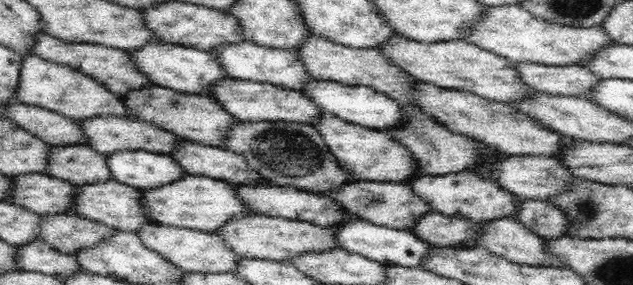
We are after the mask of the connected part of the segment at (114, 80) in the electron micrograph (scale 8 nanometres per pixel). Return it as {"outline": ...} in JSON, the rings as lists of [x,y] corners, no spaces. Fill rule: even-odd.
{"outline":[[[41,32],[32,43],[32,53],[45,60],[72,67],[80,71],[83,75],[89,75],[89,78],[93,78],[95,82],[99,82],[99,84],[106,87],[111,93],[121,96],[129,93],[129,90],[136,90],[141,86],[154,84],[151,83],[149,77],[137,71],[136,67],[132,66],[132,59],[130,59],[130,55],[128,55],[126,50],[94,43],[68,42]]]}

